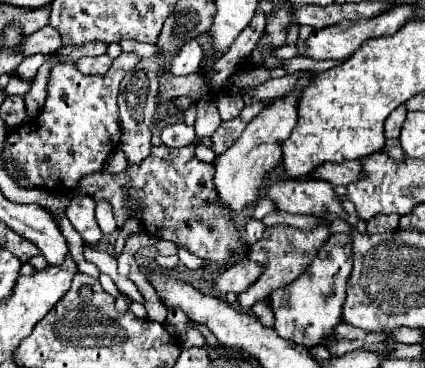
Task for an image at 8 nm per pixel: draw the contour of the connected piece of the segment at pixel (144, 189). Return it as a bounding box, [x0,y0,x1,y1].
[67,145,247,263]

